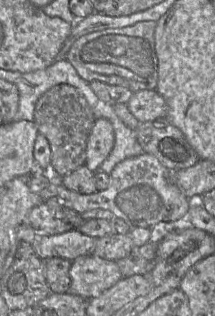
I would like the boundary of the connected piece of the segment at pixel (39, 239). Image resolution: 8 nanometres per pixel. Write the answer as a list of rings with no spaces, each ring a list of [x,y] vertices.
[[[30,227],[27,228],[27,235],[23,237],[42,260],[60,257],[70,261],[91,254],[96,239],[98,238],[85,235],[77,229],[54,235],[38,233]]]

